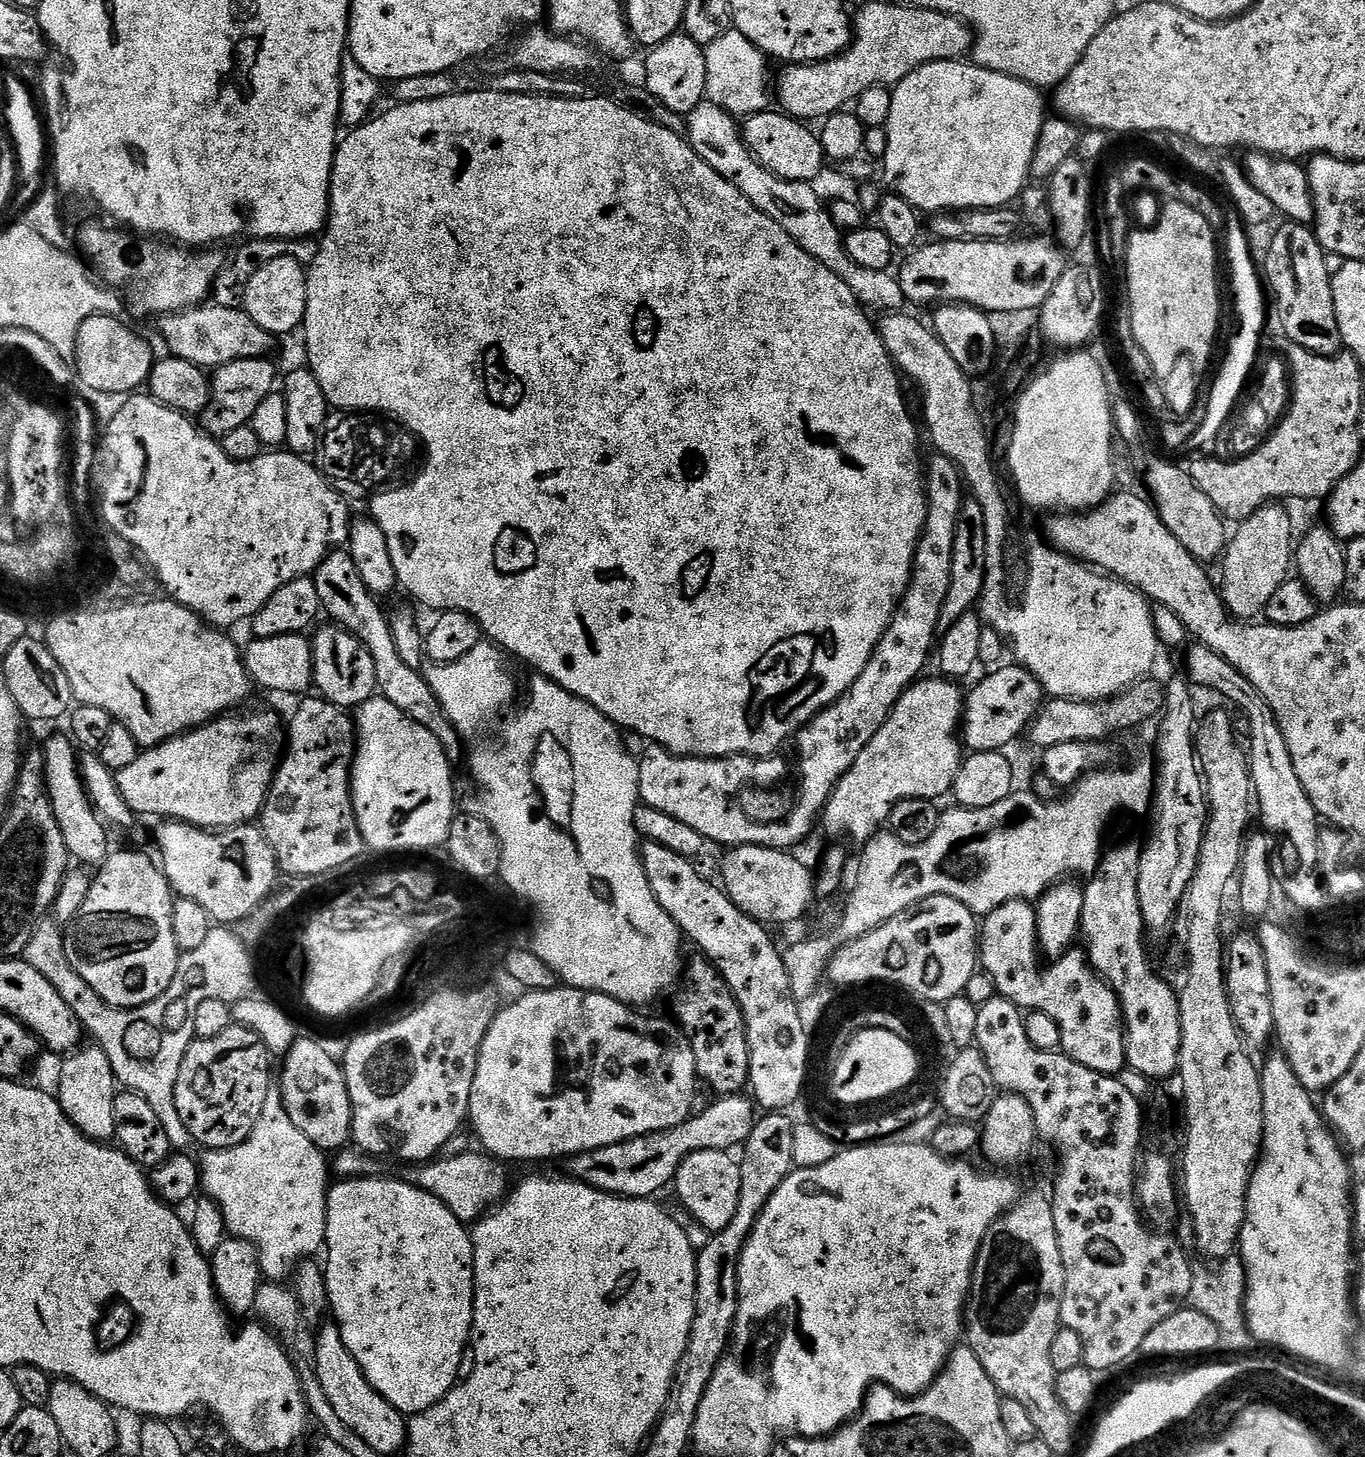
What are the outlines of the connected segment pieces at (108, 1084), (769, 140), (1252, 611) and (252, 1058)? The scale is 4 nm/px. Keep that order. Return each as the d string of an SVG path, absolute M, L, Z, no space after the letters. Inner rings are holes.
M99 1046L84 1047L77 1047L65 1059L69 1060L60 1068L60 1085L54 1088L54 1095L59 1100L66 1118L70 1118L70 1122L74 1122L74 1126L79 1132L86 1134L86 1138L112 1142L116 1138L116 1075L110 1066L110 1058L106 1058L106 1054Z
M765 110L755 112L743 121L742 131L744 144L752 152L752 157L770 174L783 180L809 183L826 167L826 157L822 150L822 142L815 131L812 132L807 123L783 111Z
M1273 502L1267 508L1259 508L1253 516L1239 521L1236 533L1231 533L1223 553L1224 569L1218 576L1220 596L1229 613L1237 621L1252 622L1263 613L1266 602L1274 598L1274 590L1289 579L1294 564L1294 536L1292 540L1292 520L1287 507Z
M233 1026L222 1030L218 1038L195 1039L186 1050L186 1058L182 1058L182 1070L178 1070L176 1083L176 1105L178 1114L182 1114L182 1122L186 1130L190 1130L193 1141L208 1150L233 1148L248 1139L254 1130L258 1118L262 1114L262 1106L266 1106L266 1098L274 1084L274 1068L268 1065L270 1053L268 1047L248 1028Z

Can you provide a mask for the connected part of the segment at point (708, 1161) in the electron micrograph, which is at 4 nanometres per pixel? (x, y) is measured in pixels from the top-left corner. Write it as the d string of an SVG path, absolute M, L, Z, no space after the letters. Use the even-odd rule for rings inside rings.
M729 1151L692 1152L676 1172L674 1189L683 1206L690 1212L690 1218L710 1234L725 1229L737 1209L738 1194L741 1192L741 1168L739 1161L731 1156Z

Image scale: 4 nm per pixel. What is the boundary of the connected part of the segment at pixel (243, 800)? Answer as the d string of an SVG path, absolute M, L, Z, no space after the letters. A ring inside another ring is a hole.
M248 712L245 716L236 716L240 714L225 714L208 724L204 724L201 728L193 728L191 732L184 733L183 736L175 736L172 740L160 744L157 748L149 748L141 751L140 756L134 762L130 762L130 766L126 766L126 770L116 773L116 781L118 782L118 790L122 794L122 798L126 802L126 806L130 806L130 810L137 817L140 816L160 816L164 820L181 820L187 824L193 824L199 828L207 828L209 830L223 830L226 828L238 828L248 826L259 817L260 812L264 809L264 803L268 797L268 791L272 786L272 780L276 777L276 770L280 766L281 759L284 755L286 747L286 728L280 720L272 712Z

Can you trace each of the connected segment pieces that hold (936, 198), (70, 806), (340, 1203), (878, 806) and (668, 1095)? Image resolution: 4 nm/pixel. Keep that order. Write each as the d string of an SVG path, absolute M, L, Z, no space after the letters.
M967 59L943 60L942 62L930 62L918 70L914 70L906 78L902 78L899 84L891 89L892 101L890 102L890 118L887 122L888 145L882 161L884 176L895 195L906 198L915 206L921 214L955 213L968 209L1002 208L1011 205L1019 197L1025 185L1029 183L1032 175L1032 159L1034 150L1038 146L1040 131L1046 119L1044 113L1044 100L1041 89L1033 84L1022 82L1007 74L998 74L994 70L986 70L982 66L969 62Z
M67 735L52 736L42 745L44 753L44 784L48 788L48 797L54 810L54 818L58 818L58 830L62 830L62 842L66 842L66 850L77 865L93 864L99 866L110 854L108 848L108 832L105 821L93 809L88 792L84 789L84 779L80 776L81 757L76 756L78 748Z
M381 1178L341 1179L328 1189L328 1221L326 1222L326 1253L328 1264L323 1265L324 1281L328 1291L328 1307L331 1319L340 1328L346 1348L362 1366L362 1374L390 1406L411 1418L420 1412L433 1408L442 1397L456 1387L460 1376L460 1363L465 1363L466 1353L472 1338L472 1319L474 1318L474 1246L469 1229L434 1194L416 1188L407 1179L380 1180Z
M917 679L912 687L905 690L878 734L870 738L866 750L862 750L854 766L846 770L846 774L836 783L836 789L828 797L822 813L822 824L824 820L824 828L830 835L849 836L852 840L867 842L887 825L890 810L894 810L898 802L906 798L939 801L940 796L947 797L951 793L952 783L962 763L962 744L958 733L962 728L965 697L962 692L960 696L960 688L956 685L959 683L951 679L924 679Z
M557 986L545 992L524 992L521 1000L513 1002L509 1008L501 1007L494 1022L486 1034L478 1054L478 1070L474 1086L470 1090L468 1120L470 1128L476 1131L480 1139L479 1147L487 1155L501 1161L508 1160L556 1160L578 1156L581 1152L593 1152L602 1146L617 1144L623 1140L633 1140L645 1136L647 1132L661 1132L667 1128L686 1122L693 1115L692 1103L696 1100L696 1055L692 1049L691 1039L679 1024L668 1020L655 1020L652 1016L643 1016L643 1011L618 1002L606 994L587 992L581 988Z

